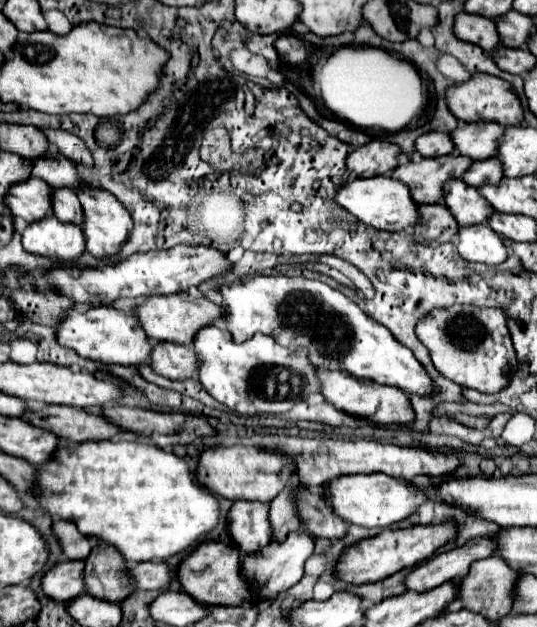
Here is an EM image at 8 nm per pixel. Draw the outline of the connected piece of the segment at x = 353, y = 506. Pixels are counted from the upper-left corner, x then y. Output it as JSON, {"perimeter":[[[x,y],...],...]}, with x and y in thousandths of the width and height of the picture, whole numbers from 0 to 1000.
{"perimeter":[[[709,753],[680,759],[631,759],[609,772],[609,801],[616,801],[616,813],[624,813],[624,820],[631,820],[631,826],[639,826],[642,833],[680,842],[721,842],[736,833],[747,833],[762,826],[788,797],[795,797],[795,791],[784,778]]]}

